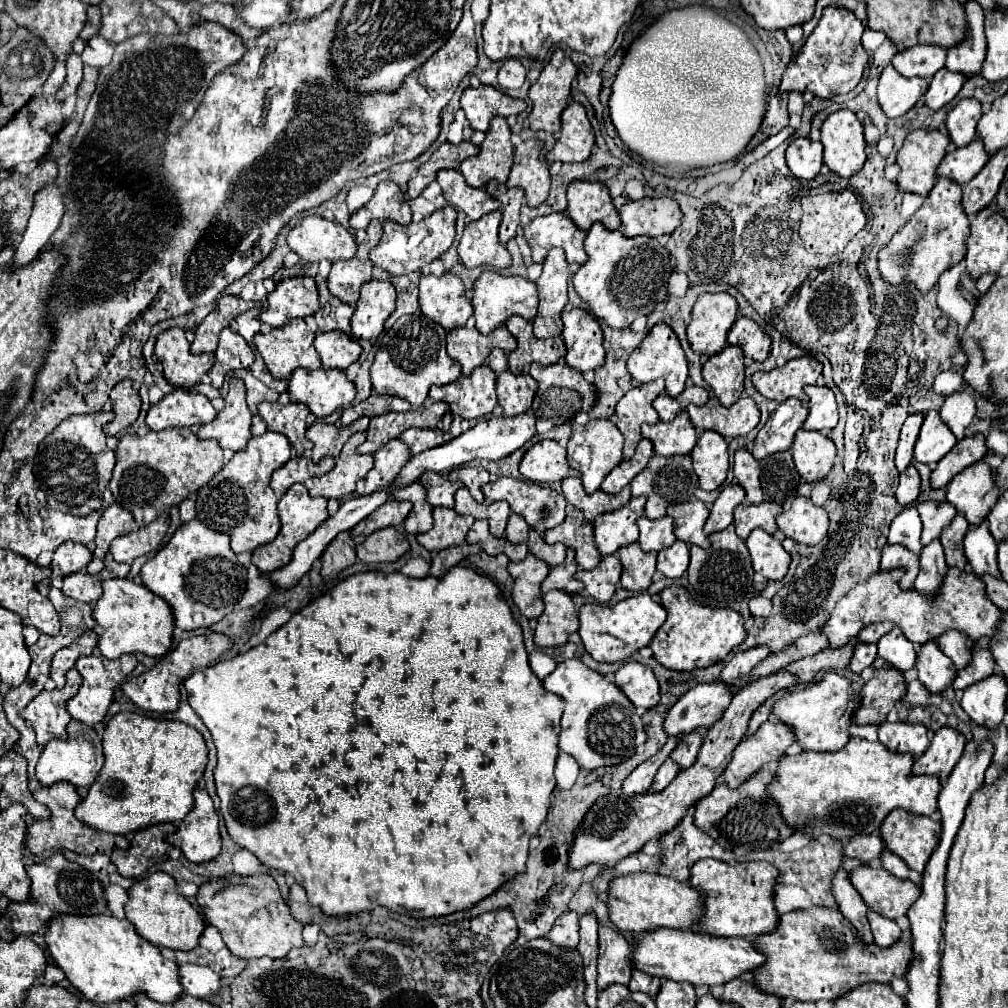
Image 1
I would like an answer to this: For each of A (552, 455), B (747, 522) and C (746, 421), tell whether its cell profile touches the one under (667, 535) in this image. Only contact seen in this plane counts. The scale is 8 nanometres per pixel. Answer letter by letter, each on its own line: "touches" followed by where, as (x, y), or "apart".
A: apart
B: apart
C: apart

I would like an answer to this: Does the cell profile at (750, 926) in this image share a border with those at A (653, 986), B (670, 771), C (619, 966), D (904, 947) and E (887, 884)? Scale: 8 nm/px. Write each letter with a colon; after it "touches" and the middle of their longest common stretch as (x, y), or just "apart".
A: apart
B: apart
C: apart
D: touches (771, 930)
E: apart

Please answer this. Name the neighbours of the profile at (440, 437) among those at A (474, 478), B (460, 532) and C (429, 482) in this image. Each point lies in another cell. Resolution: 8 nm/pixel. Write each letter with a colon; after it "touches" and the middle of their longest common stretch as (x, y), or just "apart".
A: apart
B: apart
C: apart

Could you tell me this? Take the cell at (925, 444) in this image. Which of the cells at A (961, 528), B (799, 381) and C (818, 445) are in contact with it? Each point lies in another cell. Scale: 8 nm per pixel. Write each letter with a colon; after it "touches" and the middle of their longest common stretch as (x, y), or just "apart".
A: apart
B: apart
C: apart

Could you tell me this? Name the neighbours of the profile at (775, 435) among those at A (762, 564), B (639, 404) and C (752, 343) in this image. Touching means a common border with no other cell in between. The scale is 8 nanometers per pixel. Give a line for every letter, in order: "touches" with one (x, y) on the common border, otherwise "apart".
A: apart
B: apart
C: apart

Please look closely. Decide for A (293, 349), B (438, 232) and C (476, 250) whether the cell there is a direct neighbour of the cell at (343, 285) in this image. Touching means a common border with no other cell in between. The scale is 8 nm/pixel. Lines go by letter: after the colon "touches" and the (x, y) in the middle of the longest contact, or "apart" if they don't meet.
A: apart
B: touches (375, 244)
C: apart

